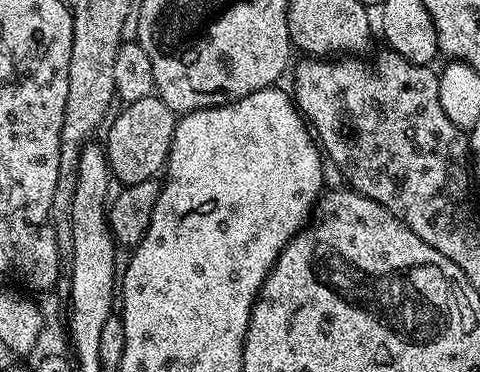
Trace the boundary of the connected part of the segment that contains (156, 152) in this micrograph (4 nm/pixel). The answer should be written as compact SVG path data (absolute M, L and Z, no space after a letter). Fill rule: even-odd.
M158 96L127 103L123 109L116 119L107 123L108 139L102 142L108 156L108 168L121 187L156 178L159 170L161 173L167 167L178 121L177 111L171 110Z

